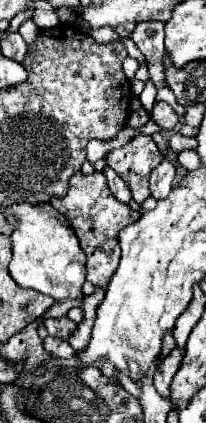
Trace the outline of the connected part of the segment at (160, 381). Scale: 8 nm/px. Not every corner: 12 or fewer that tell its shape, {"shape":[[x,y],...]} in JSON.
{"shape":[[179,347],[161,361],[153,375],[155,389],[169,397],[185,351]]}

